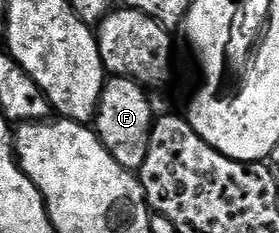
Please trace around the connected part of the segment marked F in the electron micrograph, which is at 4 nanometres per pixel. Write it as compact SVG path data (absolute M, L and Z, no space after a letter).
M112 77L102 89L100 110L96 113L94 130L96 136L106 145L110 157L122 165L122 169L133 173L139 172L140 166L146 161L150 150L152 136L152 103L148 100L149 92L141 83L130 81L126 77Z

